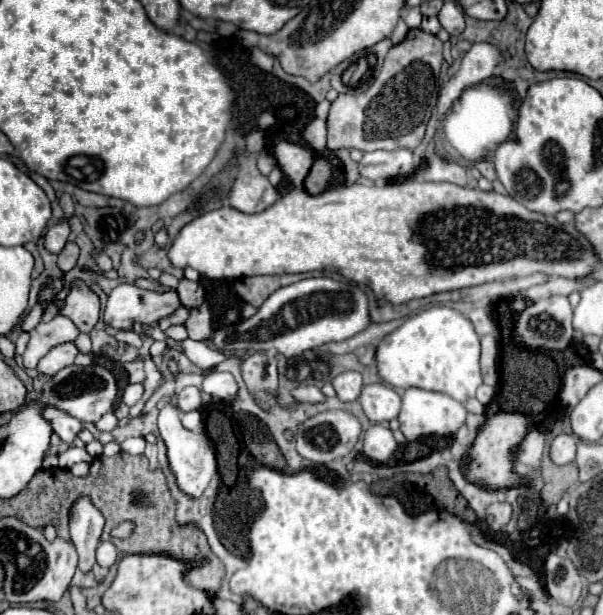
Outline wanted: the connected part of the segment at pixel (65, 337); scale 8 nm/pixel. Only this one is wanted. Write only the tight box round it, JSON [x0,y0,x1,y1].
[23,315,79,369]

